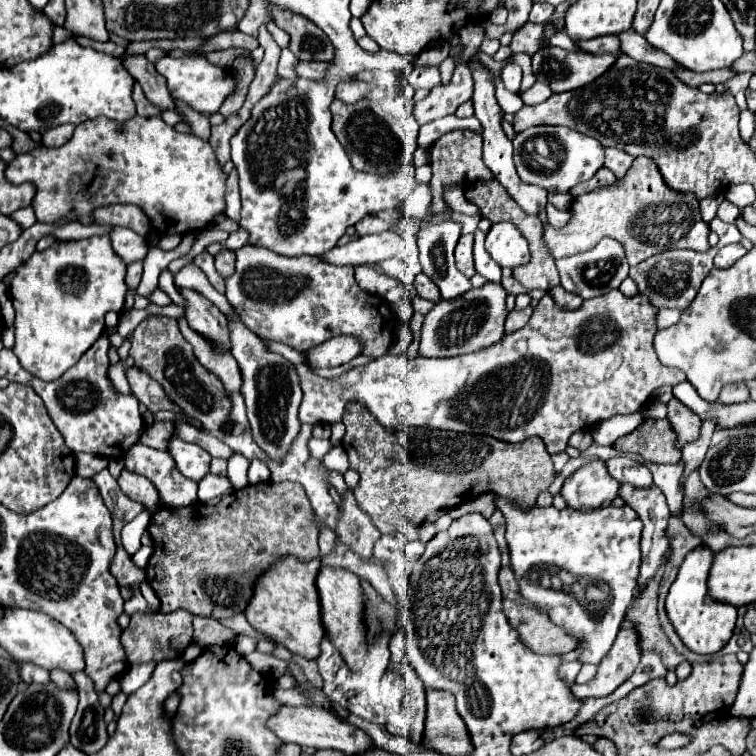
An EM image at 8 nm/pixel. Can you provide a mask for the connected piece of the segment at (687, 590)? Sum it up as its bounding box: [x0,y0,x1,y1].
[666,545,736,655]

